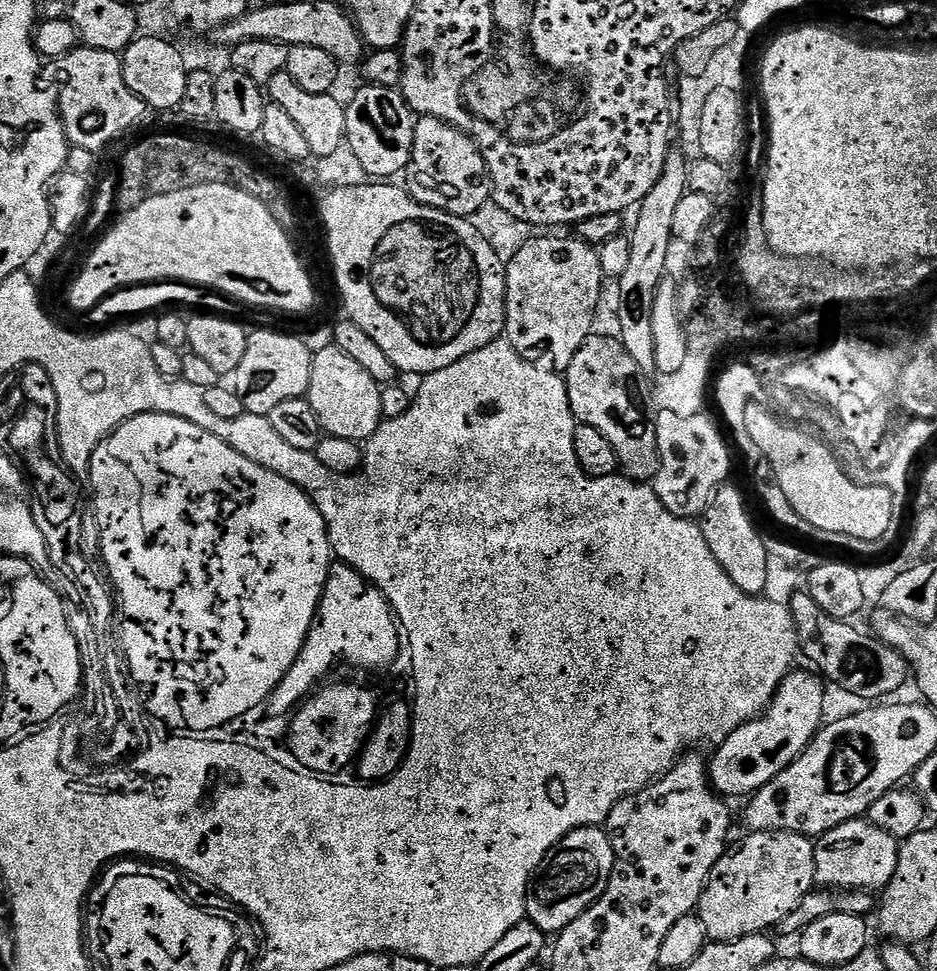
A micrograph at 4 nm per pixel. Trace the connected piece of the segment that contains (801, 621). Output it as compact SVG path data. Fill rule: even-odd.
M808 590L796 592L790 601L792 617L796 623L796 636L800 639L800 652L809 660L811 667L829 685L837 684L856 696L861 696L864 702L876 702L888 698L891 692L896 692L904 683L910 680L910 665L900 652L886 645L863 628L855 628L847 620L835 620L826 614L814 600Z

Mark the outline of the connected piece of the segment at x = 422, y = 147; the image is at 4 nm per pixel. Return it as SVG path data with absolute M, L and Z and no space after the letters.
M433 116L416 121L414 146L404 171L405 189L419 204L470 218L491 199L488 167L475 142L465 132Z

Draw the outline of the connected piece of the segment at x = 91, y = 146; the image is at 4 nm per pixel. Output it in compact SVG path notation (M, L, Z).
M77 46L73 52L66 57L68 63L68 81L64 84L64 89L58 95L58 107L60 117L64 119L64 128L68 132L69 145L85 148L97 154L103 153L103 148L111 140L119 138L123 132L128 132L146 113L146 105L143 100L126 86L124 77L124 61L117 53L107 52L106 50L94 50Z

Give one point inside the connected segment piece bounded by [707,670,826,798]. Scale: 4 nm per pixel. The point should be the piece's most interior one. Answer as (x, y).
(744, 764)

